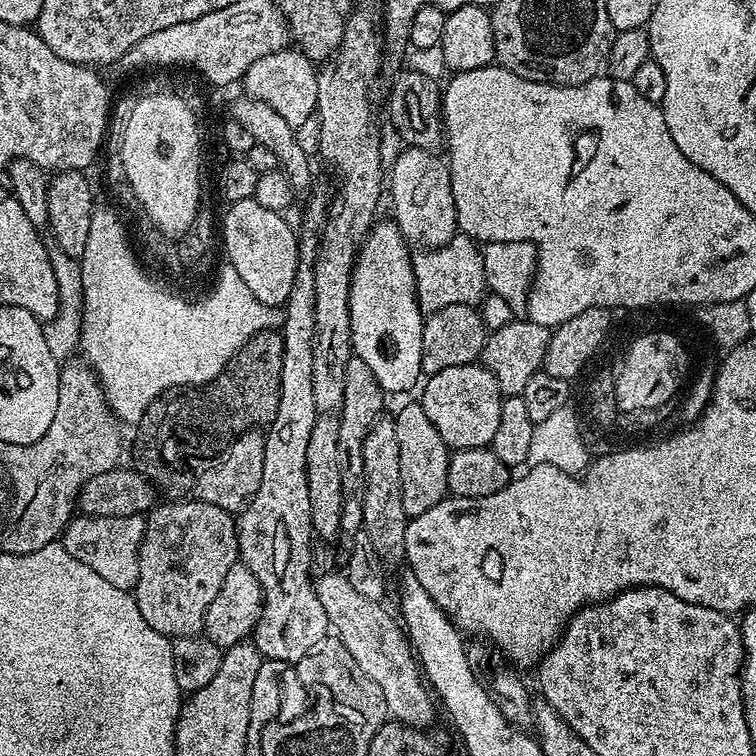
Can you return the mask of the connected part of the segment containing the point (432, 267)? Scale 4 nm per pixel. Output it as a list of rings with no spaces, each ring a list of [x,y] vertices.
[[[457,234],[454,239],[449,244],[443,244],[441,248],[433,248],[431,250],[421,251],[421,256],[417,255],[414,260],[414,267],[416,270],[416,297],[420,303],[420,311],[427,314],[429,312],[437,312],[438,310],[443,310],[445,306],[458,306],[459,304],[470,304],[473,306],[479,305],[479,300],[486,295],[486,283],[484,276],[484,264],[483,264],[483,254],[481,252],[481,245],[477,243],[473,237],[466,236],[463,234]]]

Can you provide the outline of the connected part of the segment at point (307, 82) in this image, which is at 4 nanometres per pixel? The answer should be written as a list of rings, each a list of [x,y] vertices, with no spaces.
[[[299,50],[275,52],[266,54],[266,58],[258,58],[258,62],[254,62],[250,70],[246,70],[242,87],[245,88],[243,91],[249,97],[266,102],[267,106],[272,106],[292,128],[296,129],[302,126],[302,122],[306,122],[306,118],[316,115],[317,71],[317,65]]]

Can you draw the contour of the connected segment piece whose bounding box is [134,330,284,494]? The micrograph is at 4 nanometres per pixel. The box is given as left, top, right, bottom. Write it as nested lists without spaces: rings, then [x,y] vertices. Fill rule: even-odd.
[[[279,331],[259,332],[209,384],[177,388],[150,402],[138,425],[135,467],[161,493],[187,493],[184,491],[196,483],[197,472],[222,455],[234,438],[274,419],[280,401],[283,353],[284,337]]]

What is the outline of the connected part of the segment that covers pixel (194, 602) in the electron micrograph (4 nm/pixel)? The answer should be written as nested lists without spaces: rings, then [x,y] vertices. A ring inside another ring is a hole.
[[[176,498],[173,504],[157,503],[147,513],[144,541],[140,547],[140,577],[134,589],[134,597],[142,617],[164,636],[195,636],[204,627],[204,615],[214,602],[226,570],[238,562],[240,543],[236,537],[238,520],[233,513],[222,510],[199,498]]]

